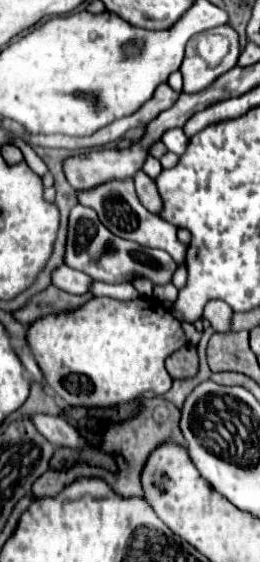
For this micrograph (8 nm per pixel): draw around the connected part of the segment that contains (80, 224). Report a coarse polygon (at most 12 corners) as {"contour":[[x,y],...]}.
{"contour":[[89,207],[69,215],[65,265],[105,283],[173,281],[161,249],[113,235]]}

